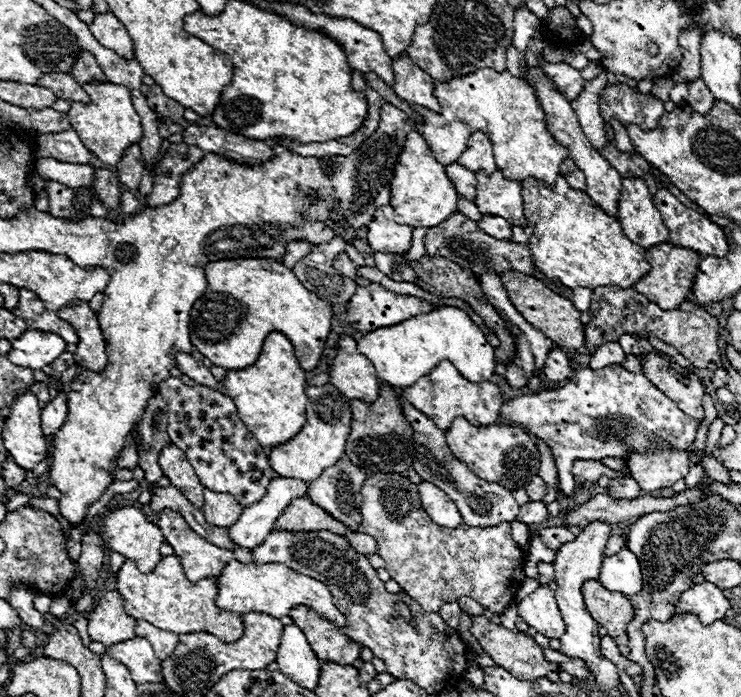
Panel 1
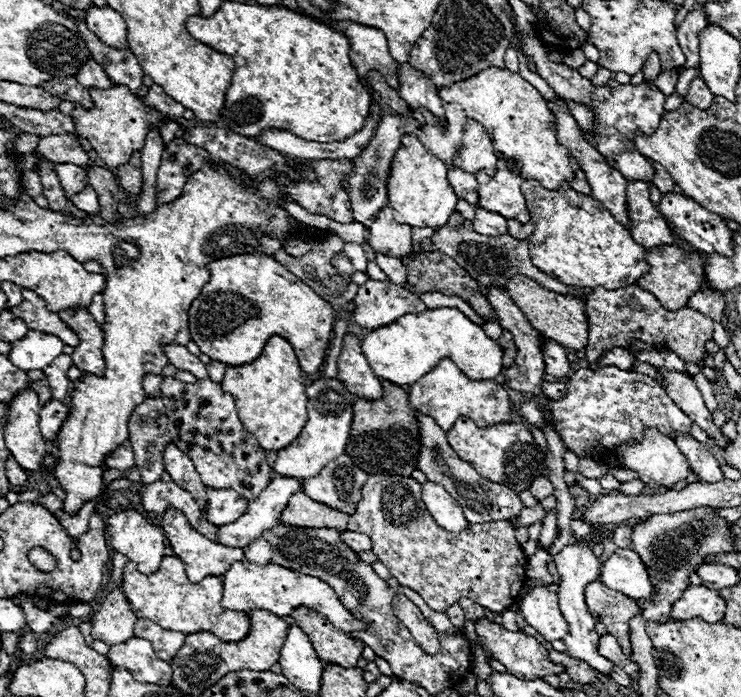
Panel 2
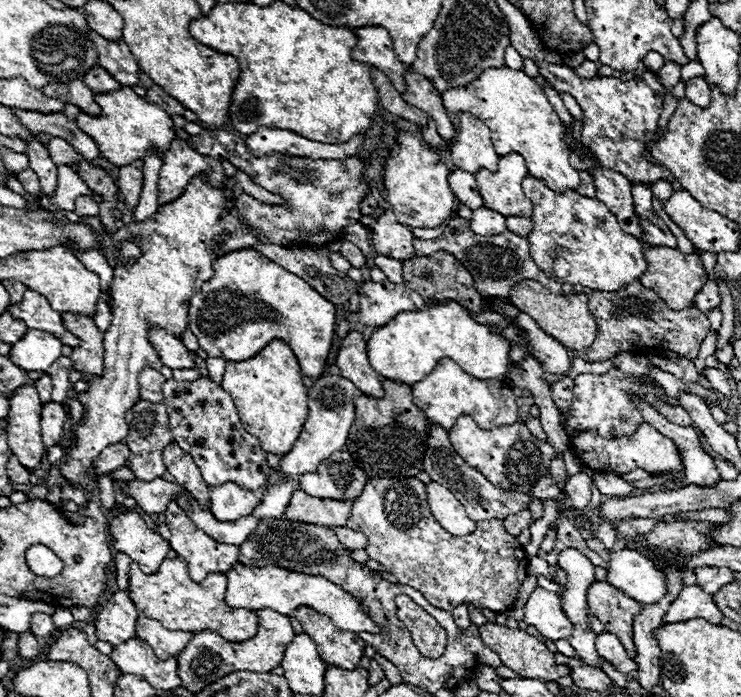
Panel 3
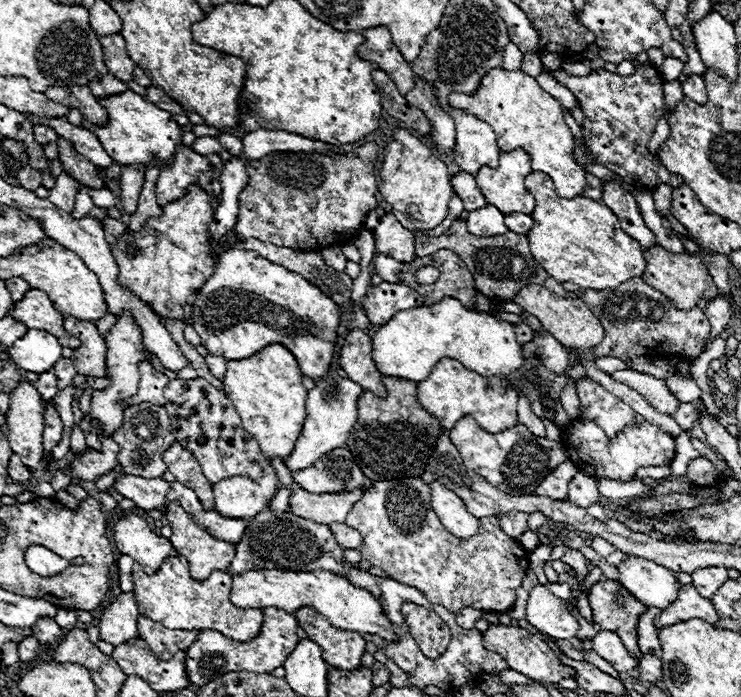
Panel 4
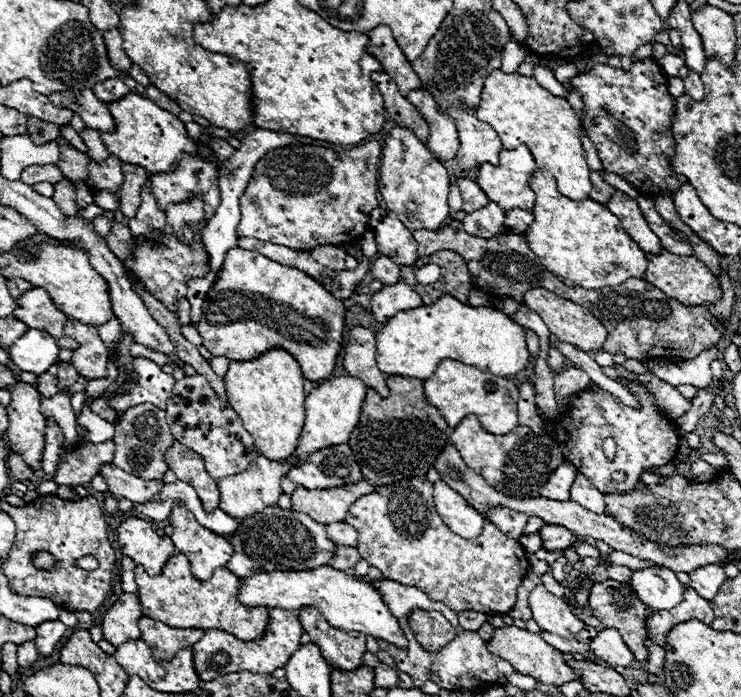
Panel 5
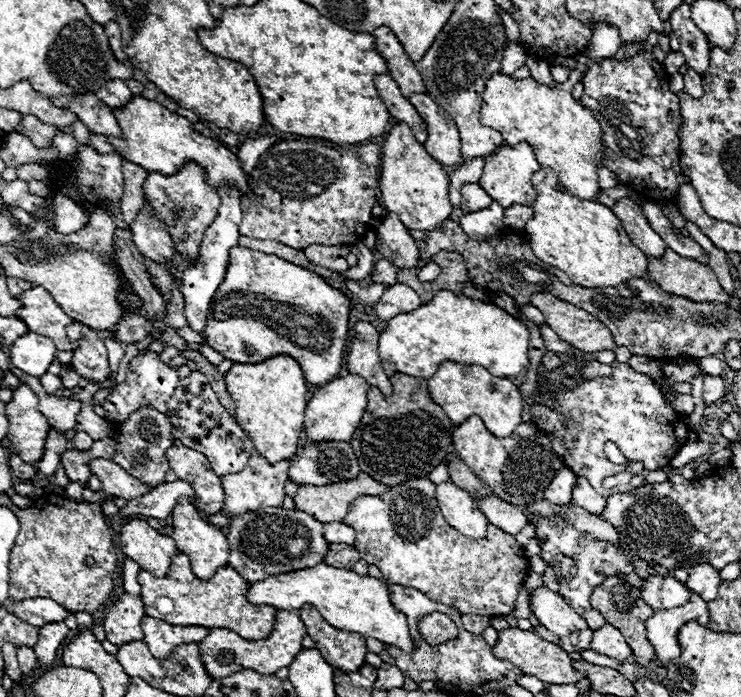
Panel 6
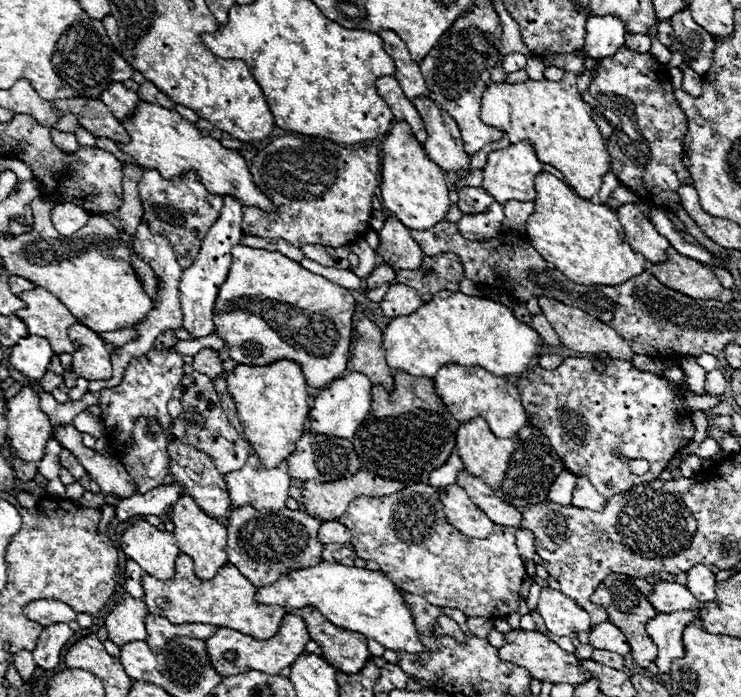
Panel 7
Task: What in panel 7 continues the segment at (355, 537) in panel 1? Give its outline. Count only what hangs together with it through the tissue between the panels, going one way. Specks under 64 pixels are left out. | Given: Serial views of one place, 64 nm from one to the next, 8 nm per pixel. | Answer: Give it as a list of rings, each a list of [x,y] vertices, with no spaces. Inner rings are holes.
[[[322,522],[320,542],[322,544],[346,544],[352,540],[352,530],[340,522]]]

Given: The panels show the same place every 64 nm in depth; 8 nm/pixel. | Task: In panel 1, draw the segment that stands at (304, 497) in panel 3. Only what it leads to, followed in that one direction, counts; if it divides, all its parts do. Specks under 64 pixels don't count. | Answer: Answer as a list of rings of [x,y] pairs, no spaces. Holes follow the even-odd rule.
[[[310,498],[292,500],[292,504],[280,514],[280,518],[274,524],[276,530],[286,532],[318,532],[318,530],[330,530],[334,534],[346,536],[344,524],[340,524],[336,518],[328,516],[320,506],[312,504]]]

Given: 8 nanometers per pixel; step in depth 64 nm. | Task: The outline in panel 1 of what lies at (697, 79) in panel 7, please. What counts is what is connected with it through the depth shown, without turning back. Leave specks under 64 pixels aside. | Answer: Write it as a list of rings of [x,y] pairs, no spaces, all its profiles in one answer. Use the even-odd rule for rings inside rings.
[[[696,80],[696,84],[690,84],[690,96],[686,102],[692,110],[696,110],[702,116],[706,116],[714,106],[714,98],[702,80]]]

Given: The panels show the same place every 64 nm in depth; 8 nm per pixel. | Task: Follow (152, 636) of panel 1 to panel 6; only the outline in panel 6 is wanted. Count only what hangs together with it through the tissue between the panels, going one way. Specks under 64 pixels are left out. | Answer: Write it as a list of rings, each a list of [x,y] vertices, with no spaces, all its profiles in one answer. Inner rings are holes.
[[[144,616],[142,618],[142,630],[144,630],[144,642],[150,648],[150,652],[156,658],[168,658],[174,646],[180,644],[190,644],[190,642],[200,642],[206,634],[208,628],[204,626],[168,626],[164,620]]]

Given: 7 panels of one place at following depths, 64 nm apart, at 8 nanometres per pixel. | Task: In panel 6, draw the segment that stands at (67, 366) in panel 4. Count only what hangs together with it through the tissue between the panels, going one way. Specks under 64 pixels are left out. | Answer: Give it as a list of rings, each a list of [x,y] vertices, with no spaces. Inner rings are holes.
[[[62,366],[62,372],[60,372],[60,380],[62,380],[62,386],[64,388],[74,388],[80,380],[80,376],[70,368],[70,366]]]

